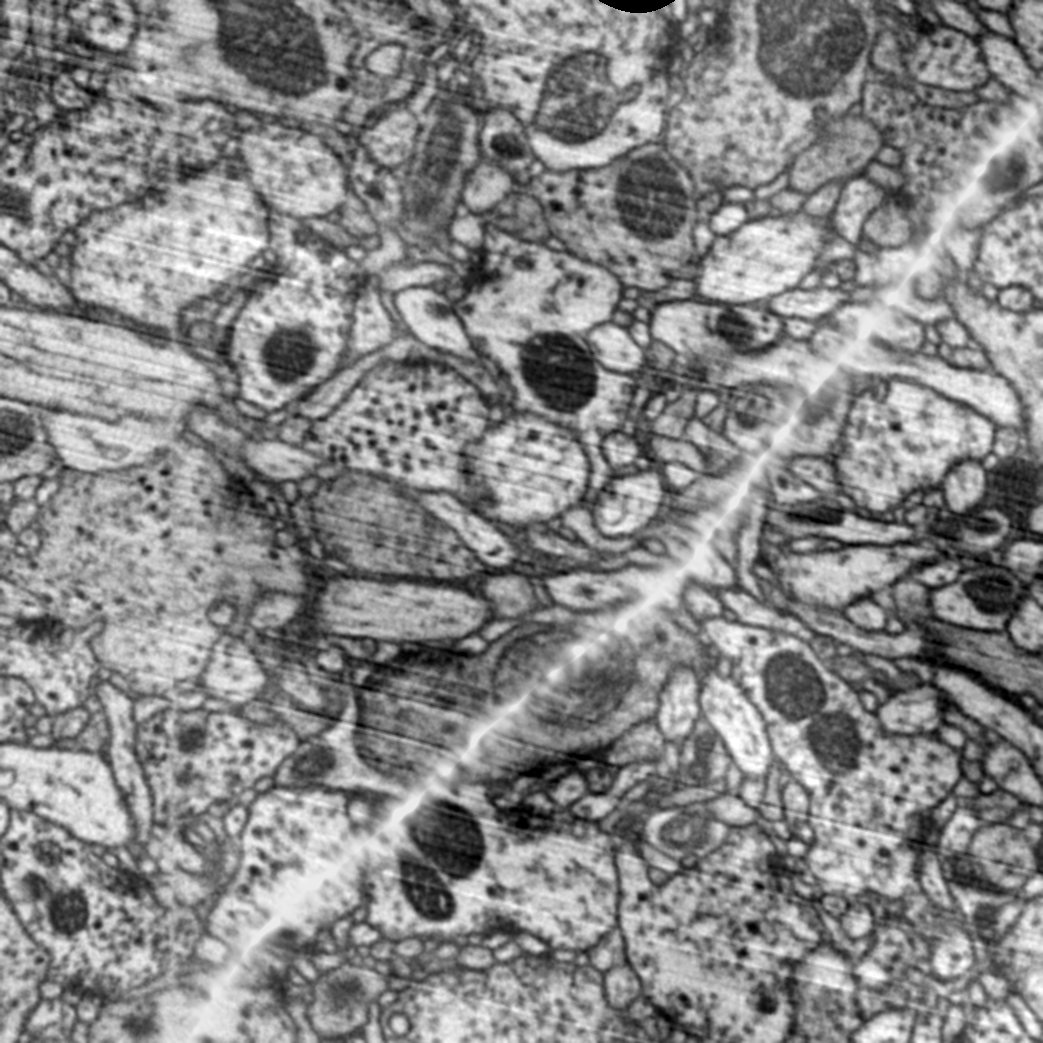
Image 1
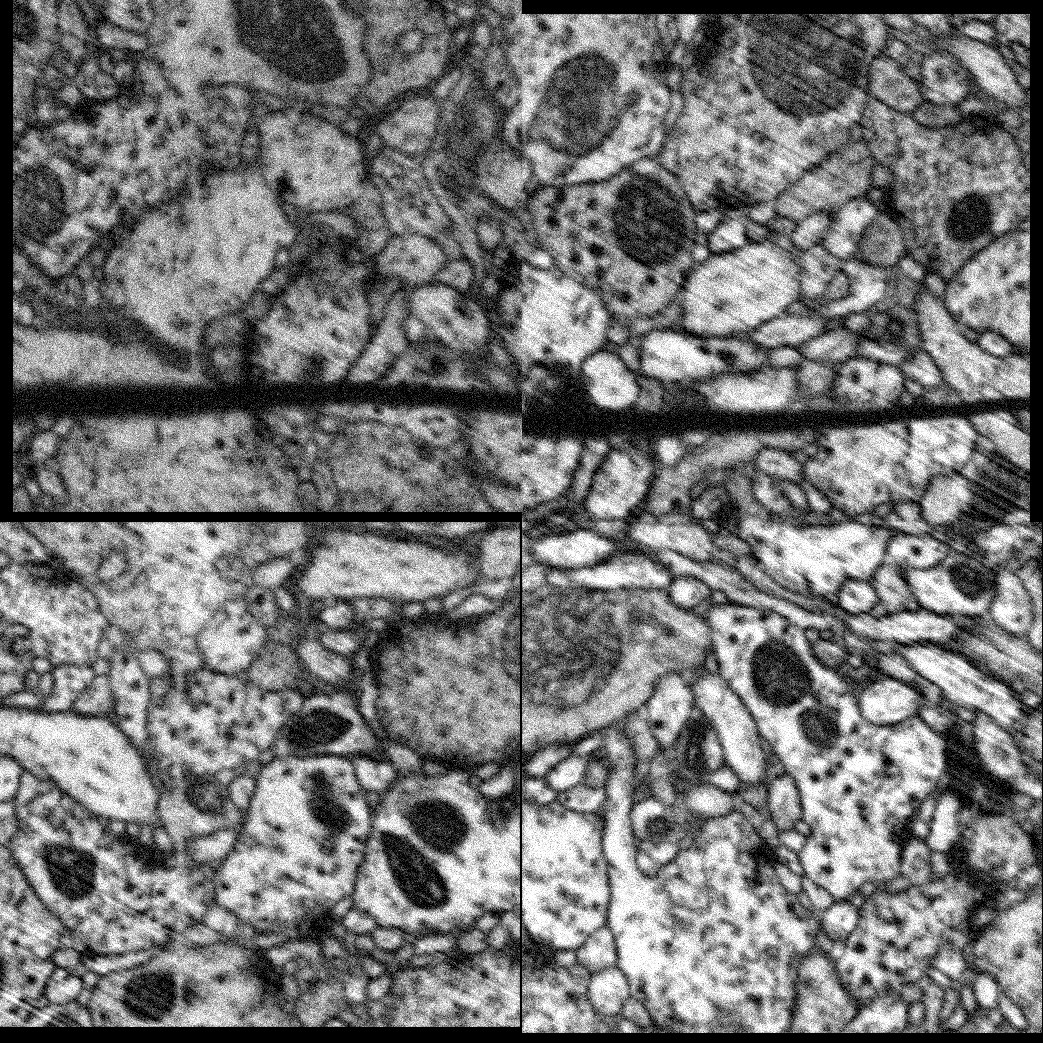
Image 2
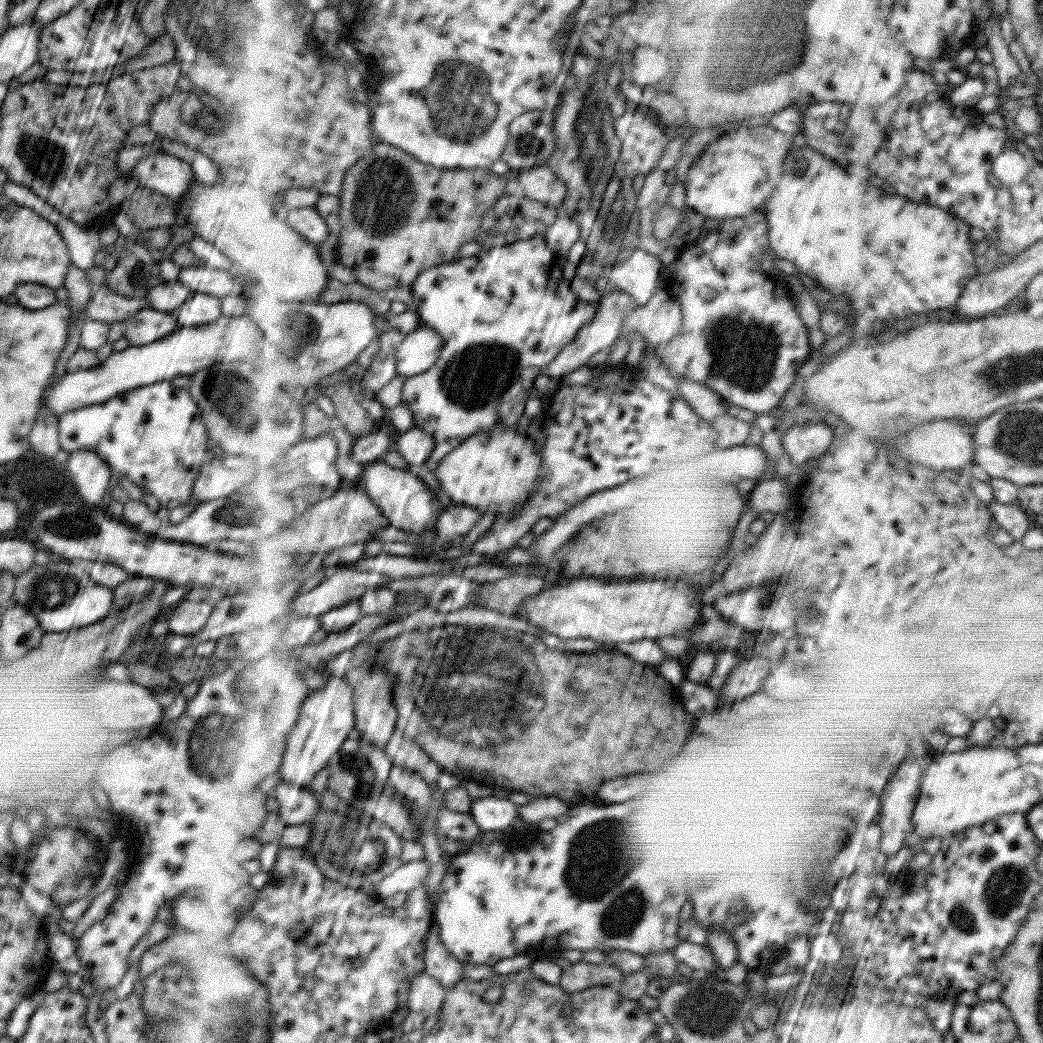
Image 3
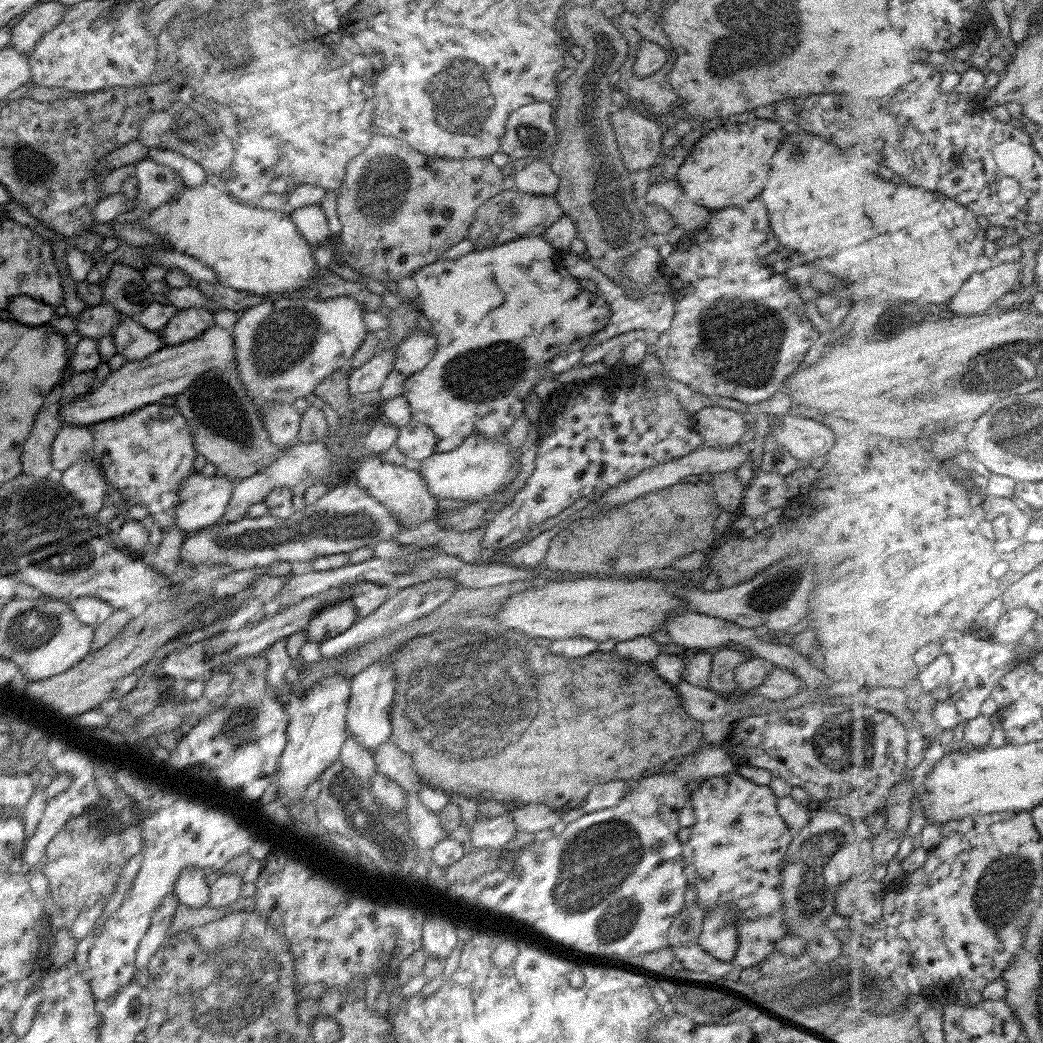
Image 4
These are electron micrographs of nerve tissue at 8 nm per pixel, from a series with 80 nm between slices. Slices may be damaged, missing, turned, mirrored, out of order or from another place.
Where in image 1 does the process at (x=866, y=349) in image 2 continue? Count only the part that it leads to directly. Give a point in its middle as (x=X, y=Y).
(x=926, y=312)

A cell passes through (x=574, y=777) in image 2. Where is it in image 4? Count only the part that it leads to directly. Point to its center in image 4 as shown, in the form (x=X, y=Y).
(x=497, y=832)

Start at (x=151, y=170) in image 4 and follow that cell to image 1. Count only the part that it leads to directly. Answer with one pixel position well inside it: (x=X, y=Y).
(x=859, y=196)

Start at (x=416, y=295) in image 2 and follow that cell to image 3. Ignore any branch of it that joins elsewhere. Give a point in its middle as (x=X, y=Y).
(x=604, y=327)

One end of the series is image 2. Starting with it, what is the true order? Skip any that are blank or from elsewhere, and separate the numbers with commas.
2, 1, 3, 4

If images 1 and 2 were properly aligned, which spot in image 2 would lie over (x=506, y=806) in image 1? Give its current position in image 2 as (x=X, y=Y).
(x=495, y=790)

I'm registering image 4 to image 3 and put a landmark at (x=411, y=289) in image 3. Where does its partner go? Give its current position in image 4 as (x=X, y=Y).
(x=409, y=285)

